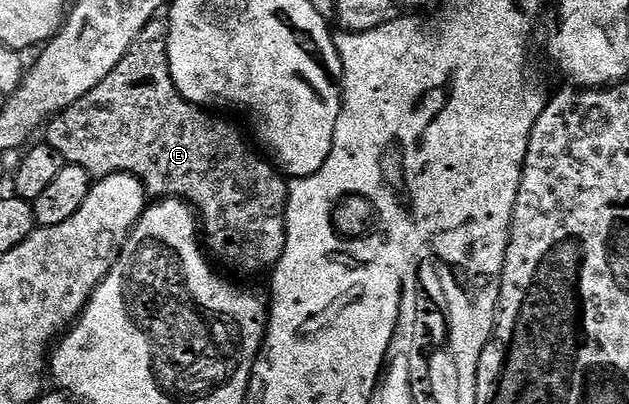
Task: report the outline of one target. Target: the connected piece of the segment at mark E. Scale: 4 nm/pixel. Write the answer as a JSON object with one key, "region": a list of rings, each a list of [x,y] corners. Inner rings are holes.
{"region":[[[156,18],[147,23],[145,30],[141,30],[141,34],[137,34],[133,46],[129,46],[125,58],[121,58],[121,62],[113,70],[113,74],[109,74],[105,78],[105,82],[93,86],[93,90],[89,90],[89,94],[85,94],[85,98],[73,102],[73,106],[69,106],[64,112],[60,112],[58,116],[54,117],[54,119],[46,125],[45,133],[47,132],[47,136],[45,136],[45,140],[46,143],[53,146],[53,150],[60,152],[66,163],[81,166],[81,170],[85,170],[93,178],[102,178],[104,176],[112,176],[118,172],[124,172],[125,174],[138,178],[143,184],[143,188],[146,190],[148,197],[186,200],[192,209],[201,217],[201,232],[205,237],[206,251],[210,253],[216,261],[219,259],[225,267],[232,268],[235,272],[265,271],[264,273],[266,273],[268,270],[274,269],[275,265],[279,263],[285,250],[285,238],[287,237],[287,190],[289,184],[254,147],[251,149],[250,146],[243,141],[242,134],[239,133],[229,121],[222,120],[219,116],[222,115],[212,114],[210,111],[200,108],[198,104],[189,103],[177,90],[177,86],[173,82],[171,71],[169,70],[167,22],[166,19]]]}

